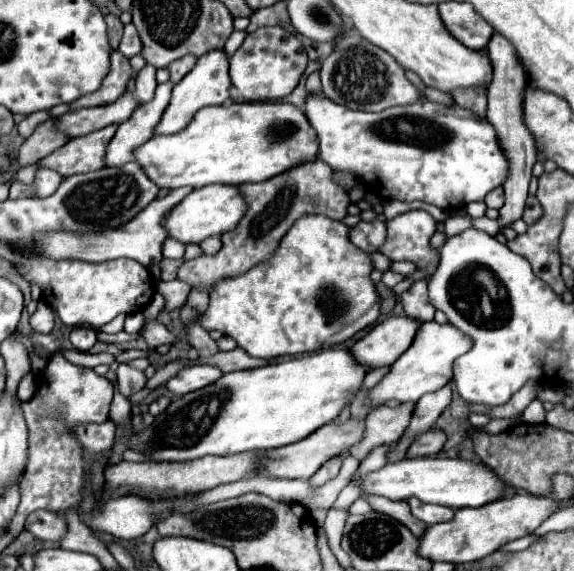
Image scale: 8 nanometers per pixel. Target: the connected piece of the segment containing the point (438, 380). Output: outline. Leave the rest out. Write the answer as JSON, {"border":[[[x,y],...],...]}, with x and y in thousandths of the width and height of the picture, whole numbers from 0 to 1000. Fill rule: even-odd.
{"border":[[[737,564],[730,581],[723,585],[720,602],[699,620],[699,627],[678,644],[678,651],[667,658],[667,665],[643,683],[639,697],[636,697],[636,711],[639,715],[660,715],[678,701],[692,701],[692,704],[726,704],[737,690],[744,687],[758,687],[765,680],[772,680],[789,651],[786,651],[786,637],[796,623],[810,620],[821,609],[821,595],[803,585],[800,578],[793,578],[786,567],[761,567],[761,564]]]}

